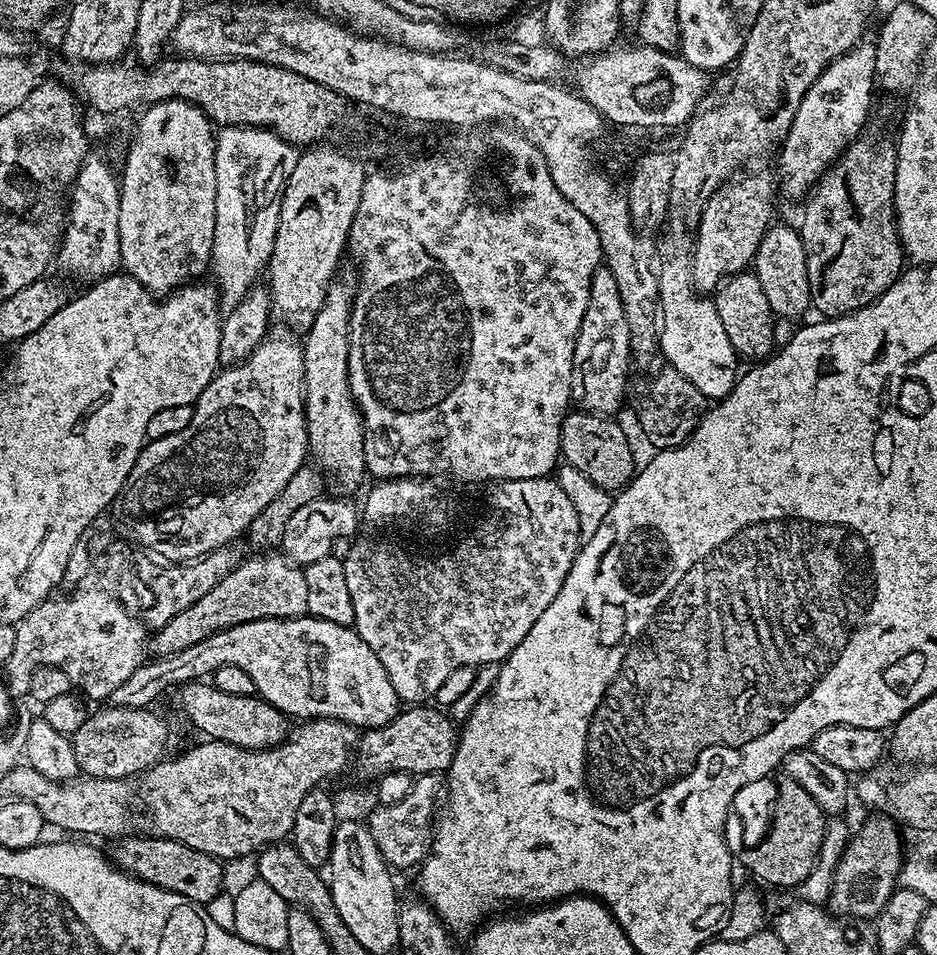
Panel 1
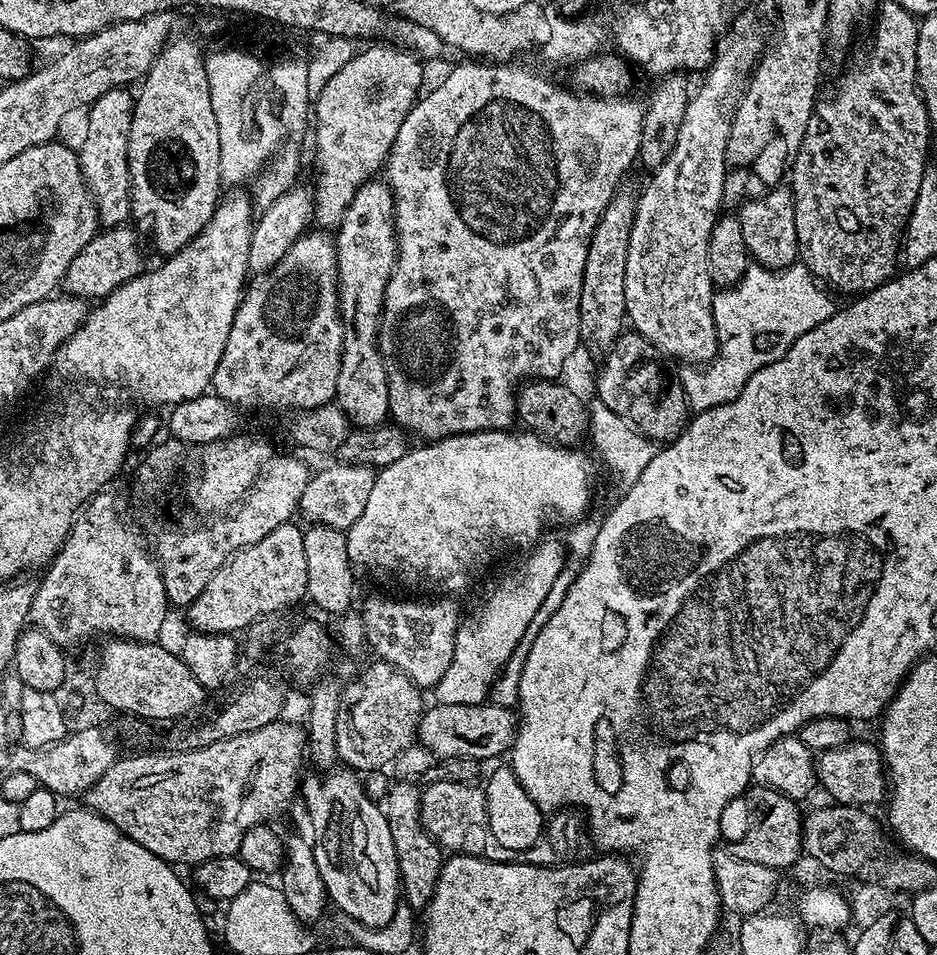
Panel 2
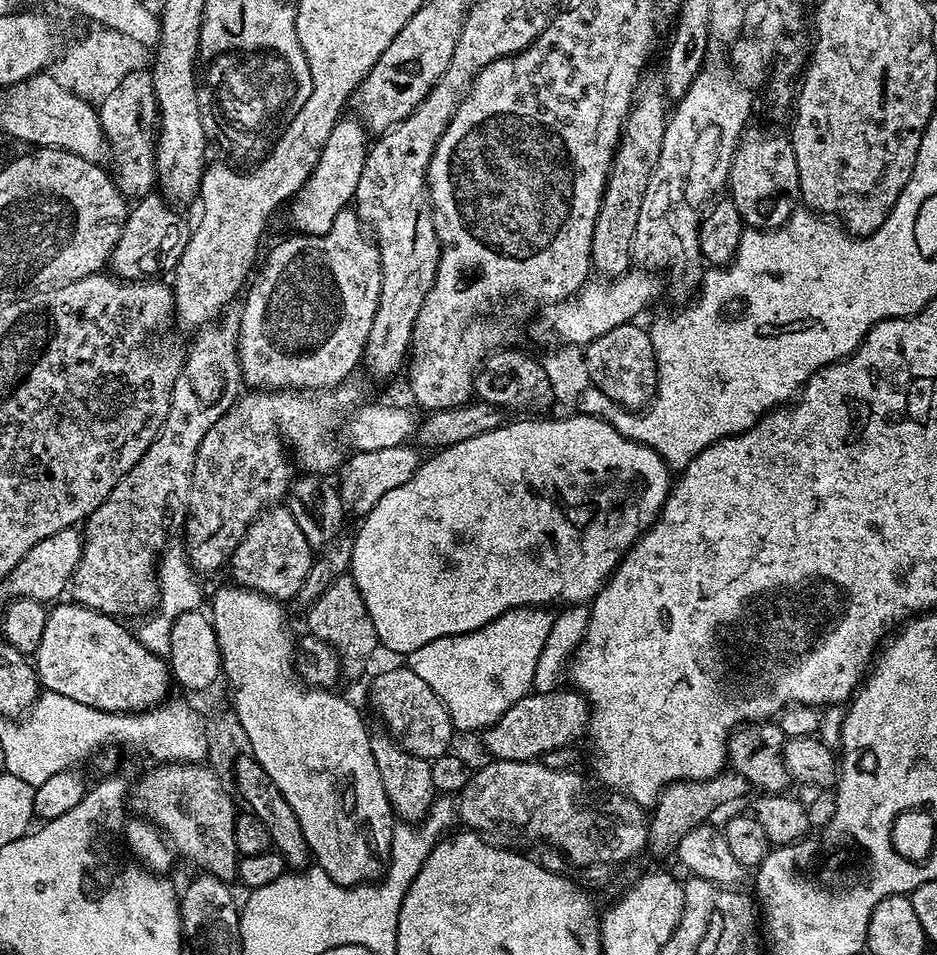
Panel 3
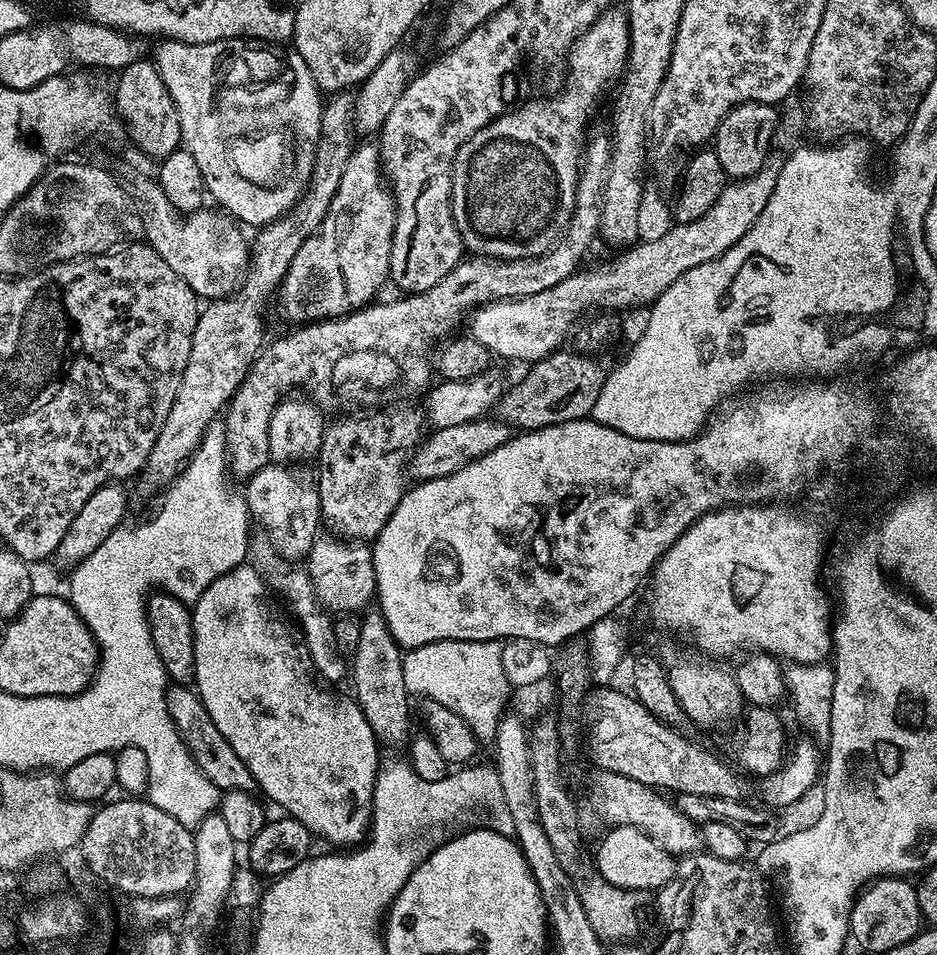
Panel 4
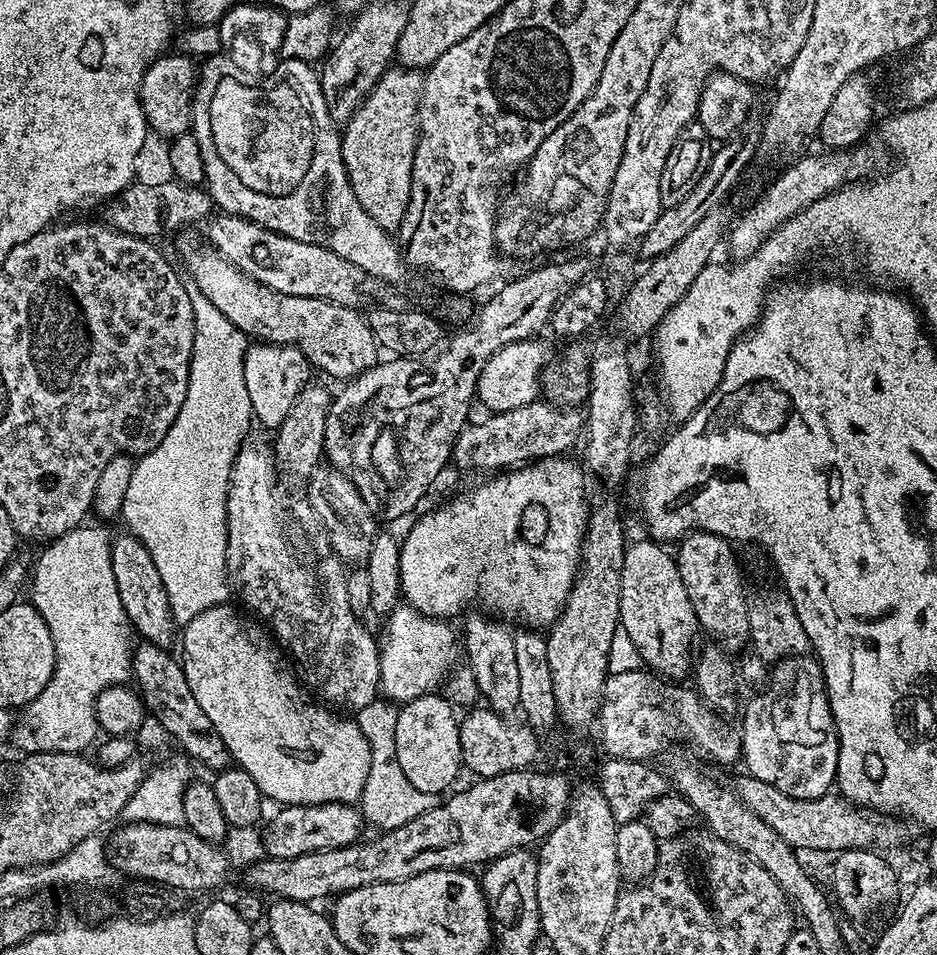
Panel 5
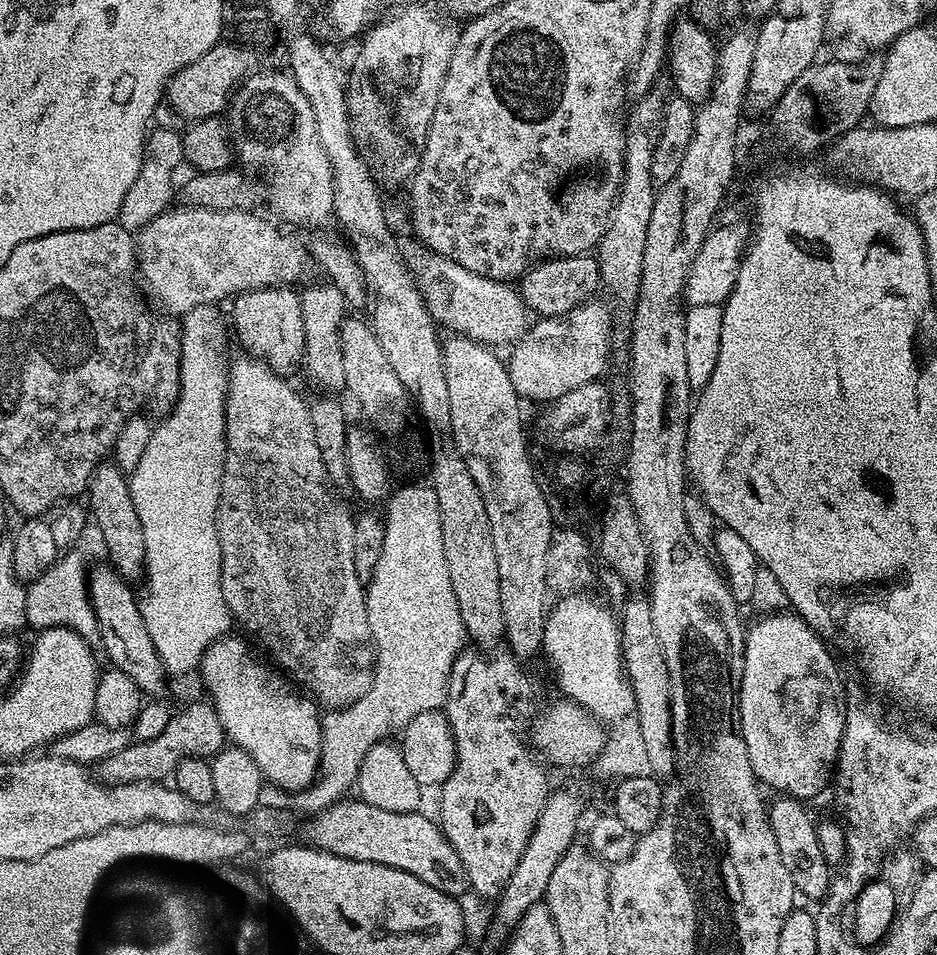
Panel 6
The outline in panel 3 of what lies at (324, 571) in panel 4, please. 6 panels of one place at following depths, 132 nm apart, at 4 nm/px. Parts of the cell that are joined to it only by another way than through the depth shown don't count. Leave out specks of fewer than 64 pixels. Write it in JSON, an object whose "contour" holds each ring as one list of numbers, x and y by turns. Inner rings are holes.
{"contour":[[345,574,334,580,313,604,307,609,309,633,328,643,340,658,341,673,347,678,356,678,364,670,366,660,379,649,377,630,370,619,361,591,351,578]]}

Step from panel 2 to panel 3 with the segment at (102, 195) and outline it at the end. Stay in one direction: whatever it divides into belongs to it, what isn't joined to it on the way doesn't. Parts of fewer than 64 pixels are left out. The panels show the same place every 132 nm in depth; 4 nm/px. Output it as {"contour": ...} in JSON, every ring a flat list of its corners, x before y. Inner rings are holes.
{"contour":[[151,71,132,72,98,104,104,136,110,149,110,164,116,167,114,179,117,190,135,202,149,195,156,184,154,159,154,129,158,124,156,95]]}

